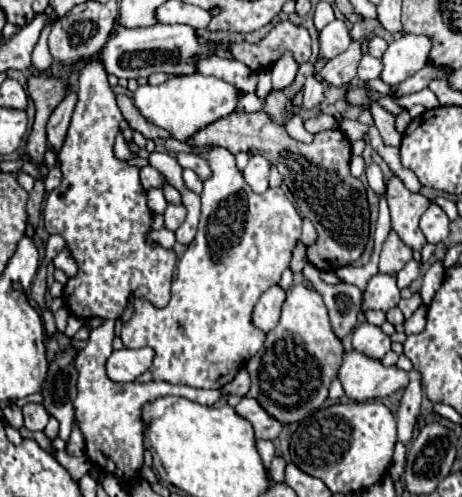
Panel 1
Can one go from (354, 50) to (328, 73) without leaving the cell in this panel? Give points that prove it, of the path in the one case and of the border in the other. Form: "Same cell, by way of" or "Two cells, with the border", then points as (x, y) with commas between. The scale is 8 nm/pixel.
Same cell, by way of (342, 64)

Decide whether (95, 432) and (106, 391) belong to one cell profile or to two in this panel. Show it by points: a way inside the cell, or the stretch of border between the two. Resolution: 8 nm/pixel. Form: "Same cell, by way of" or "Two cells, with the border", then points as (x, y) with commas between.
Same cell, by way of (97, 427)

